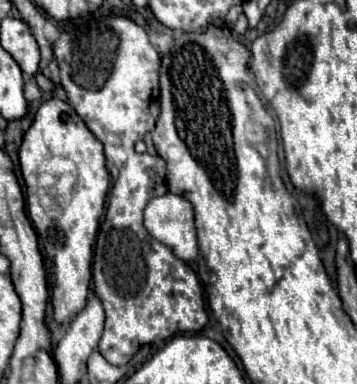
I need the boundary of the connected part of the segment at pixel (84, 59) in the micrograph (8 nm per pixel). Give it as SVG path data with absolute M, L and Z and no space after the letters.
M87 16L69 22L59 38L53 42L53 54L59 62L59 78L65 88L67 100L75 112L83 118L87 128L103 142L105 156L119 168L119 178L111 188L111 198L107 206L105 220L101 224L95 260L93 260L93 288L101 294L105 308L105 332L99 342L99 352L109 364L127 364L135 352L153 342L169 340L179 332L201 332L207 324L207 314L203 310L203 290L197 274L191 266L175 258L173 250L153 240L143 226L143 210L155 192L167 192L167 166L159 156L137 154L135 142L155 128L159 116L159 54L151 46L149 36L143 26L135 24L127 16Z

